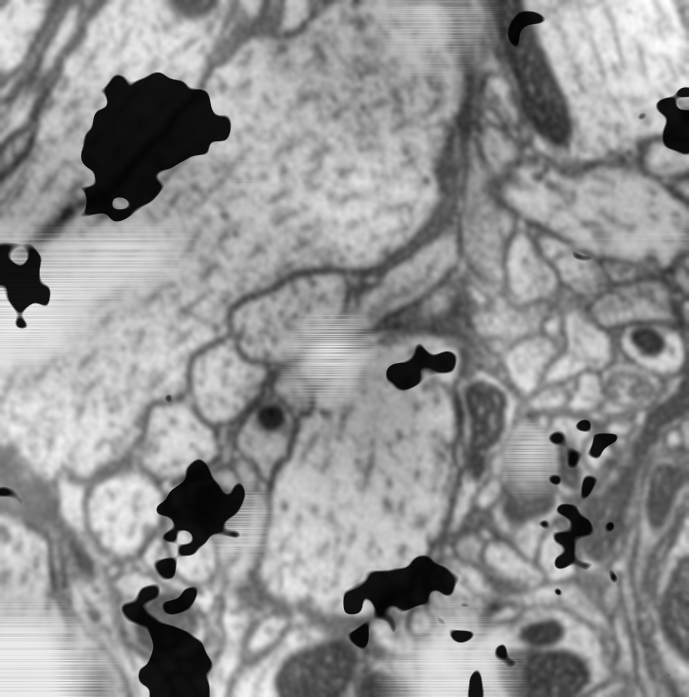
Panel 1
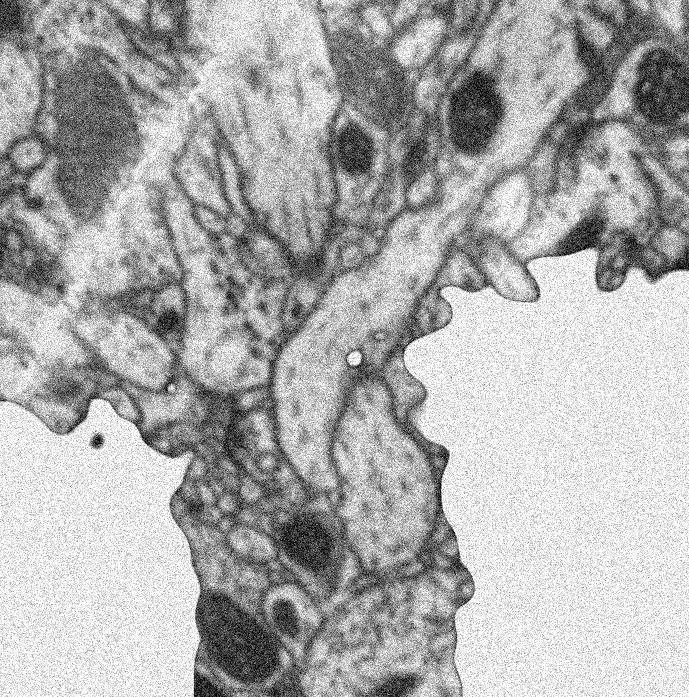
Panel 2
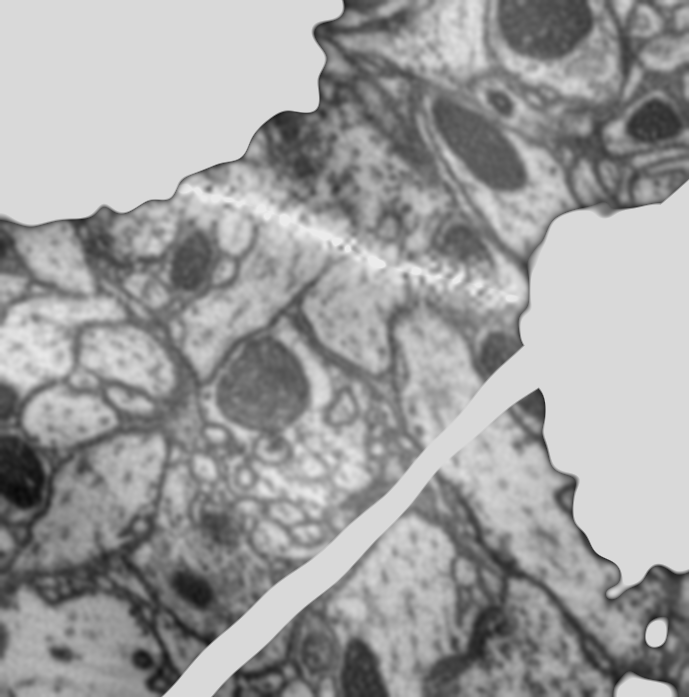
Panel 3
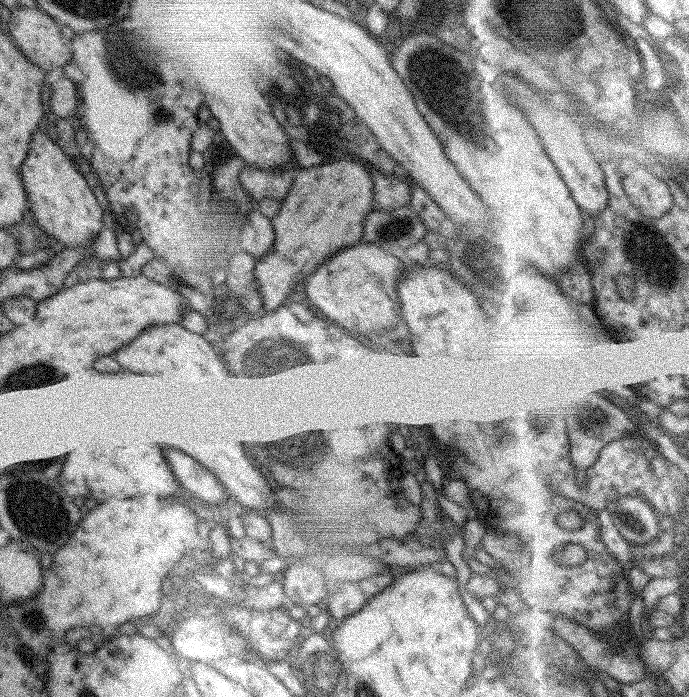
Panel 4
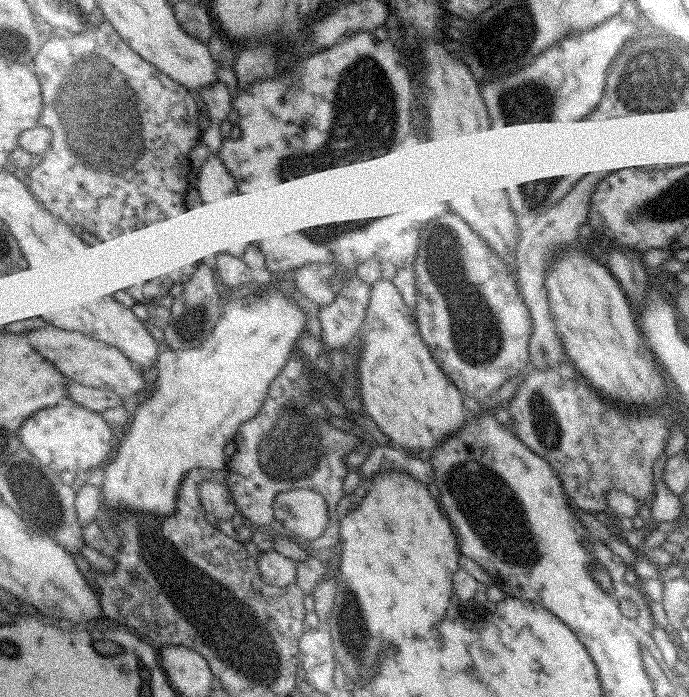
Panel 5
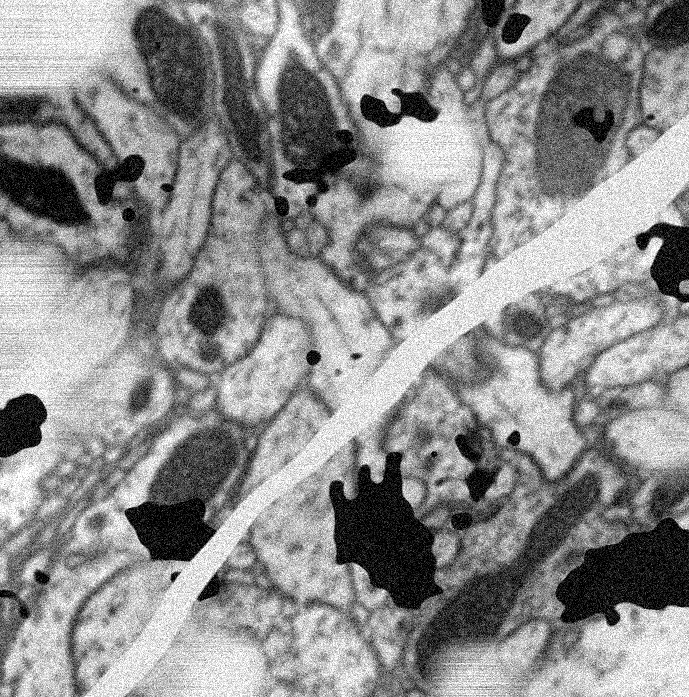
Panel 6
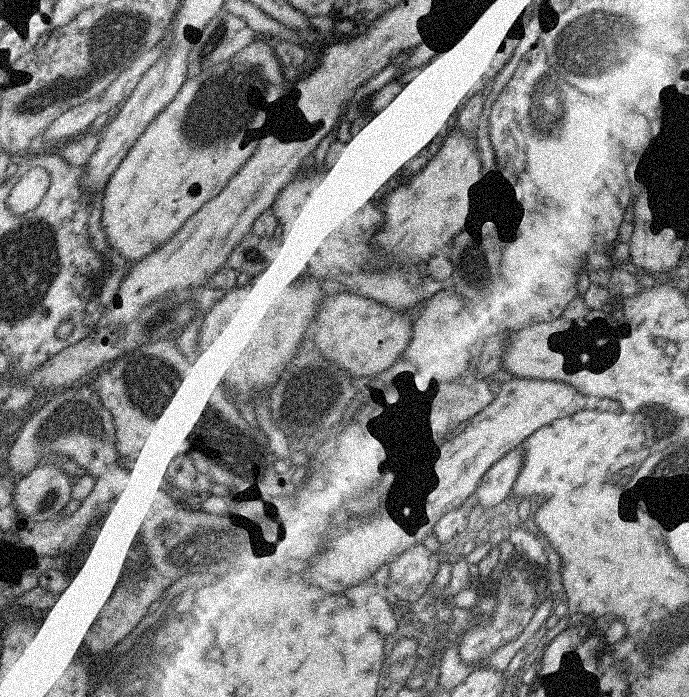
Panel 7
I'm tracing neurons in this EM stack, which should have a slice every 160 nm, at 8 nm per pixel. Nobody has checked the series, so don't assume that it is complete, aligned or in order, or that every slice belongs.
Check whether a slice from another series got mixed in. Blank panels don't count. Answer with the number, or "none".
1

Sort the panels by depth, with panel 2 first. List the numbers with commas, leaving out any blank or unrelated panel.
2, 6, 5, 3, 4, 7

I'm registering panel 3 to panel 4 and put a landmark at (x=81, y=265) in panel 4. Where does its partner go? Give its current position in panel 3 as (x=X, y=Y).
(x=59, y=276)

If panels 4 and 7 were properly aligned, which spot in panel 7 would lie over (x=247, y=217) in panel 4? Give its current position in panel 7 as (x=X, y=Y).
(x=463, y=280)

